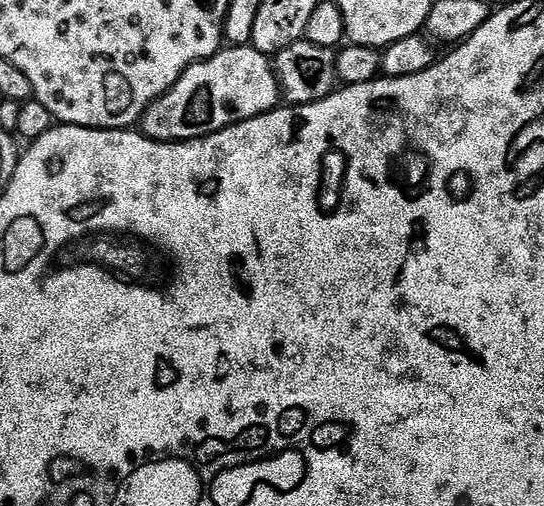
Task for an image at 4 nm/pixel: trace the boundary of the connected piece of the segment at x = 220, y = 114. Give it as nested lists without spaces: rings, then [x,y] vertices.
[[[230,45],[218,50],[210,59],[193,63],[178,78],[176,85],[172,85],[172,89],[168,89],[159,99],[152,101],[152,105],[148,105],[148,109],[142,114],[140,131],[147,139],[157,143],[186,143],[190,139],[199,139],[222,131],[225,127],[255,119],[257,115],[265,115],[279,106],[279,103],[278,80],[274,76],[271,60],[261,55],[253,45]]]

